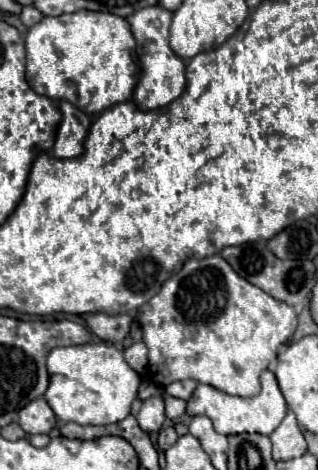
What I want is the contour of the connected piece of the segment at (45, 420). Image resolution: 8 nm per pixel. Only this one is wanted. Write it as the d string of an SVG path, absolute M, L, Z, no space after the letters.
M38 397L34 401L30 401L26 407L20 409L18 413L18 423L20 427L28 433L48 433L52 427L56 427L56 415L50 409L50 405L46 403L44 397Z

